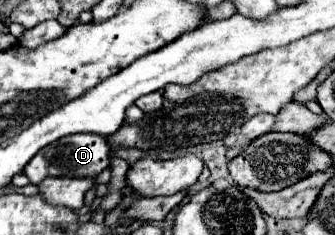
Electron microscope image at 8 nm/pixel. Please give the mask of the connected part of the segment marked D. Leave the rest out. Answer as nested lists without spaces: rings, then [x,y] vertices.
[[[77,133],[77,135],[69,135],[63,137],[51,145],[47,145],[45,149],[41,149],[41,153],[37,153],[27,167],[23,169],[23,173],[29,177],[31,183],[41,183],[45,177],[97,177],[103,169],[109,167],[109,145],[101,135],[91,135],[91,133]]]

